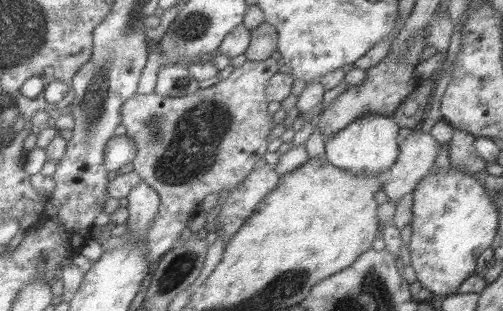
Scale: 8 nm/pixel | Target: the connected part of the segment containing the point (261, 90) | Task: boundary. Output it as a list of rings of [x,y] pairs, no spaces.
[[[278,60],[256,62],[246,61],[226,78],[209,88],[202,88],[183,97],[162,96],[160,94],[136,94],[123,106],[122,131],[130,137],[138,148],[137,158],[133,161],[136,172],[142,180],[152,185],[161,196],[162,206],[156,222],[146,233],[146,252],[148,260],[155,264],[167,256],[177,244],[180,236],[188,227],[188,219],[202,213],[202,202],[208,194],[219,194],[222,198],[236,190],[248,175],[252,174],[256,163],[270,151],[268,136],[276,125],[274,116],[268,112],[267,87],[278,73]]]

